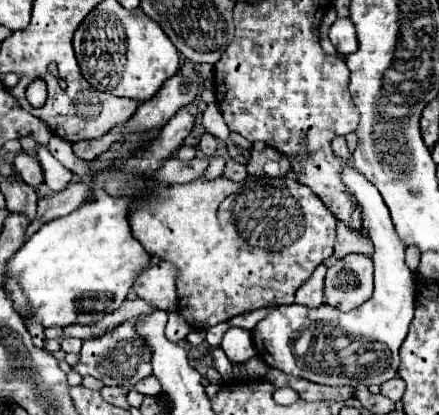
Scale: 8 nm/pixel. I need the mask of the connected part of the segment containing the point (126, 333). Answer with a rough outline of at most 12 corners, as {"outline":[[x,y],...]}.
{"outline":[[134,320],[84,340],[74,370],[132,390],[152,374]]}

